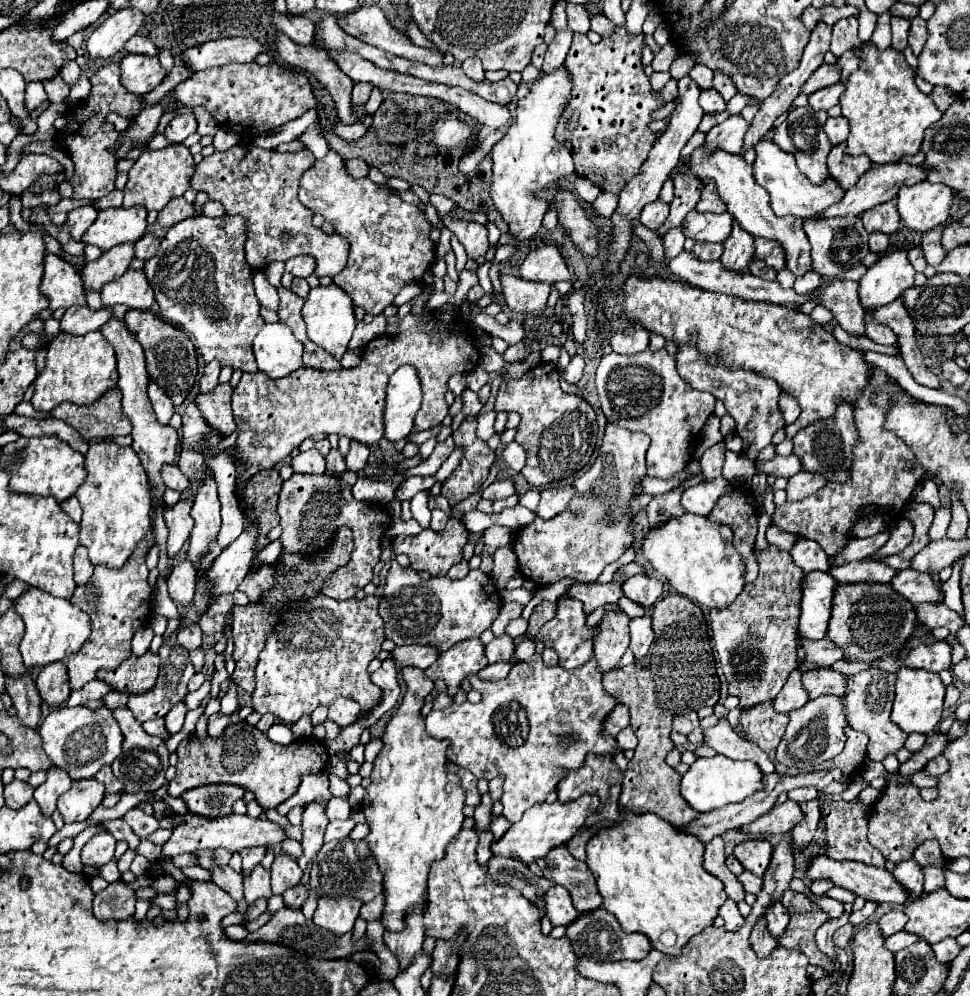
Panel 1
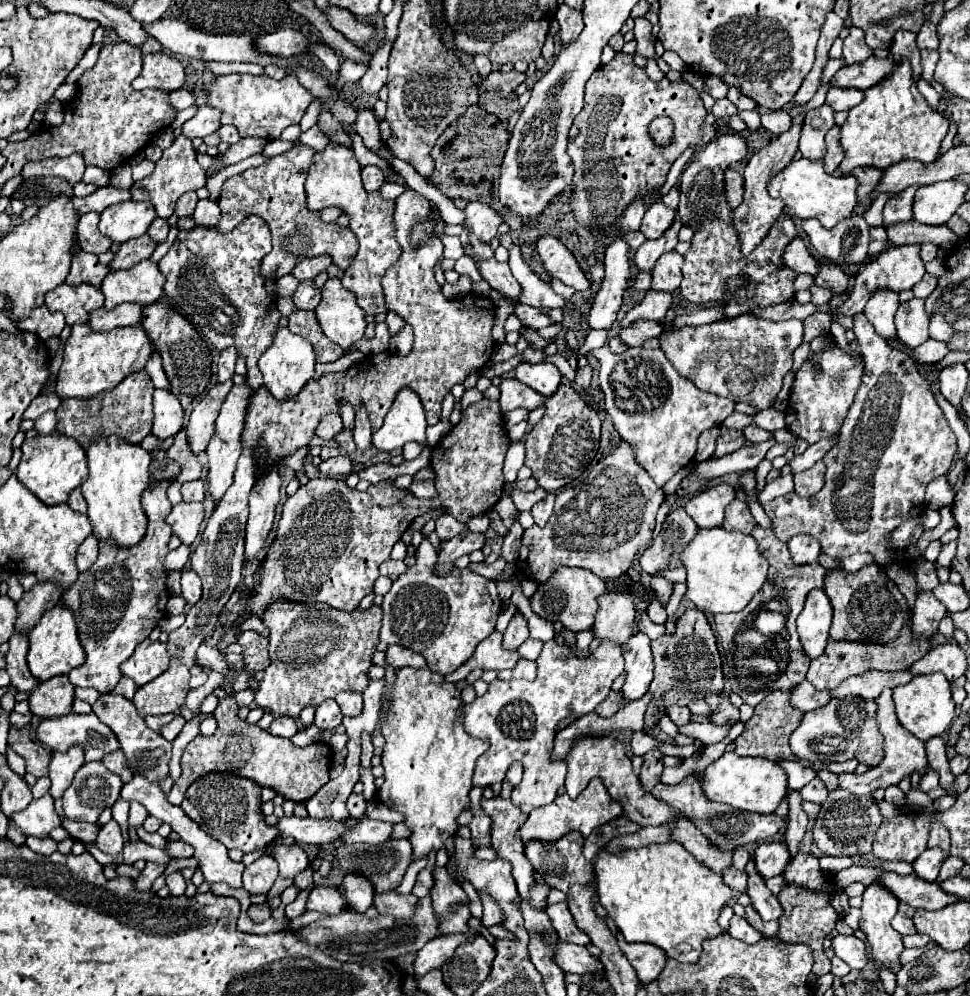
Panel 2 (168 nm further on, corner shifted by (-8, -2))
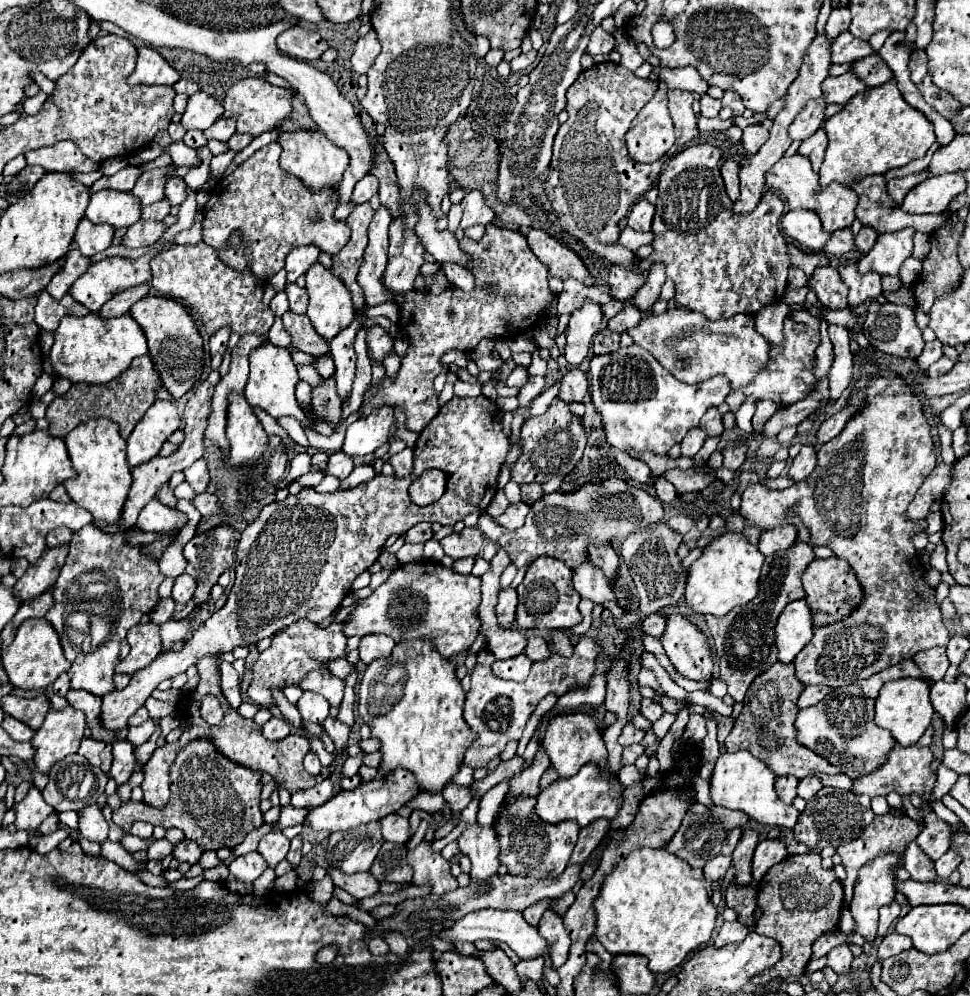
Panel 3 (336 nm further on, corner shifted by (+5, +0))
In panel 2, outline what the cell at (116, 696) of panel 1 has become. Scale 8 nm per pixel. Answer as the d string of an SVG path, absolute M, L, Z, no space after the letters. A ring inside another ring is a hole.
M75 687L75 697L89 703L94 704L101 694L93 688Z

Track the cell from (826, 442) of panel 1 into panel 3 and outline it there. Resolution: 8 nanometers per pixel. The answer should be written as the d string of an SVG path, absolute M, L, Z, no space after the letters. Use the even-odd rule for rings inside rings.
M801 310L801 312L789 312L787 318L785 318L785 344L783 346L771 346L771 360L767 364L767 368L745 388L741 390L735 390L731 392L725 402L729 404L731 408L731 414L737 414L737 410L741 408L741 404L747 400L747 398L755 398L755 400L773 400L777 408L785 408L785 406L791 406L795 402L799 402L801 398L807 398L809 394L817 392L823 396L823 402L821 406L809 414L809 418L805 418L805 422L801 422L797 426L797 434L809 434L815 426L815 420L819 416L819 412L825 410L825 406L829 404L829 378L821 378L817 380L813 370L815 370L815 362L817 362L817 356L815 356L815 350L819 348L821 344L821 334L819 334L819 324L821 320L811 316L807 310Z

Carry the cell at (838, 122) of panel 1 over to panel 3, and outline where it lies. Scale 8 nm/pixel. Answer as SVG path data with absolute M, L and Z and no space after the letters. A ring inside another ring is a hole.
M819 128L811 138L801 142L801 146L799 146L799 152L811 160L813 172L819 172L819 168L821 168L825 146L827 146L827 136L825 136L823 128Z

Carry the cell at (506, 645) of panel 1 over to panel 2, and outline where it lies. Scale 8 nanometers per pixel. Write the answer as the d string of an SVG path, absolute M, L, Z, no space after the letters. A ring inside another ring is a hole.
M516 614L506 632L504 632L504 648L506 650L516 650L520 644L524 644L524 640L530 636L528 632L528 620L522 614Z

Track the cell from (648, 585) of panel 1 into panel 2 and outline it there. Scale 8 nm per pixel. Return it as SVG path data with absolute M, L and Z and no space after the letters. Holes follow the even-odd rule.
M650 602L648 606L648 618L654 622L654 624L664 624L666 622L666 610L662 606L658 606L658 602Z

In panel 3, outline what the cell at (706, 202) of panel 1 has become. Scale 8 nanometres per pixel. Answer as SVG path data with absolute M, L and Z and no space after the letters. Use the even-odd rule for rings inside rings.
M725 160L721 166L721 176L725 180L725 190L731 200L739 198L739 162Z

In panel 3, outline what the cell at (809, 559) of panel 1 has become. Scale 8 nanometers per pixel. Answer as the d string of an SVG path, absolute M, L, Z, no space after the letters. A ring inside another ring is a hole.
M785 524L785 526L779 526L779 528L773 528L773 530L765 530L761 534L761 540L759 540L759 550L765 554L765 556L771 556L771 554L777 554L781 550L789 550L789 546L793 546L793 542L797 540L797 530L795 526L791 524Z

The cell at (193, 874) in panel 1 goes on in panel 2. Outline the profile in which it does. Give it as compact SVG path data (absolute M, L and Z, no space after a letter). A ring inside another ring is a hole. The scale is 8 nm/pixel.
M126 840L126 844L124 844L124 862L134 864L136 860L141 859L168 865L172 858L165 851L152 847L146 842L142 842L142 840L136 840L136 842Z

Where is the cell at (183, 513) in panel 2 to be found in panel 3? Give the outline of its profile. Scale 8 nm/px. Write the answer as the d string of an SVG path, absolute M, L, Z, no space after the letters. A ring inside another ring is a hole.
M153 498L153 502L149 502L141 510L135 524L143 532L167 532L169 536L173 536L173 534L177 534L179 528L183 528L187 524L187 514L177 508L169 508L161 502L157 502L157 498Z

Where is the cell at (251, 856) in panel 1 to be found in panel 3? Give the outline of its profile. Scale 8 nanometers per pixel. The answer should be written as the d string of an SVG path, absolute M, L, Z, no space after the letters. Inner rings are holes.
M199 738L197 742L185 746L171 766L171 800L165 808L153 808L149 804L131 800L127 804L121 804L121 808L113 812L113 822L119 824L125 832L129 832L131 824L136 821L165 828L175 826L185 832L185 838L197 842L203 850L219 850L223 846L235 848L251 830L263 824L263 814L259 810L259 778L261 772L253 772L227 760L215 750L209 740ZM163 810L171 812L171 822L163 820Z

